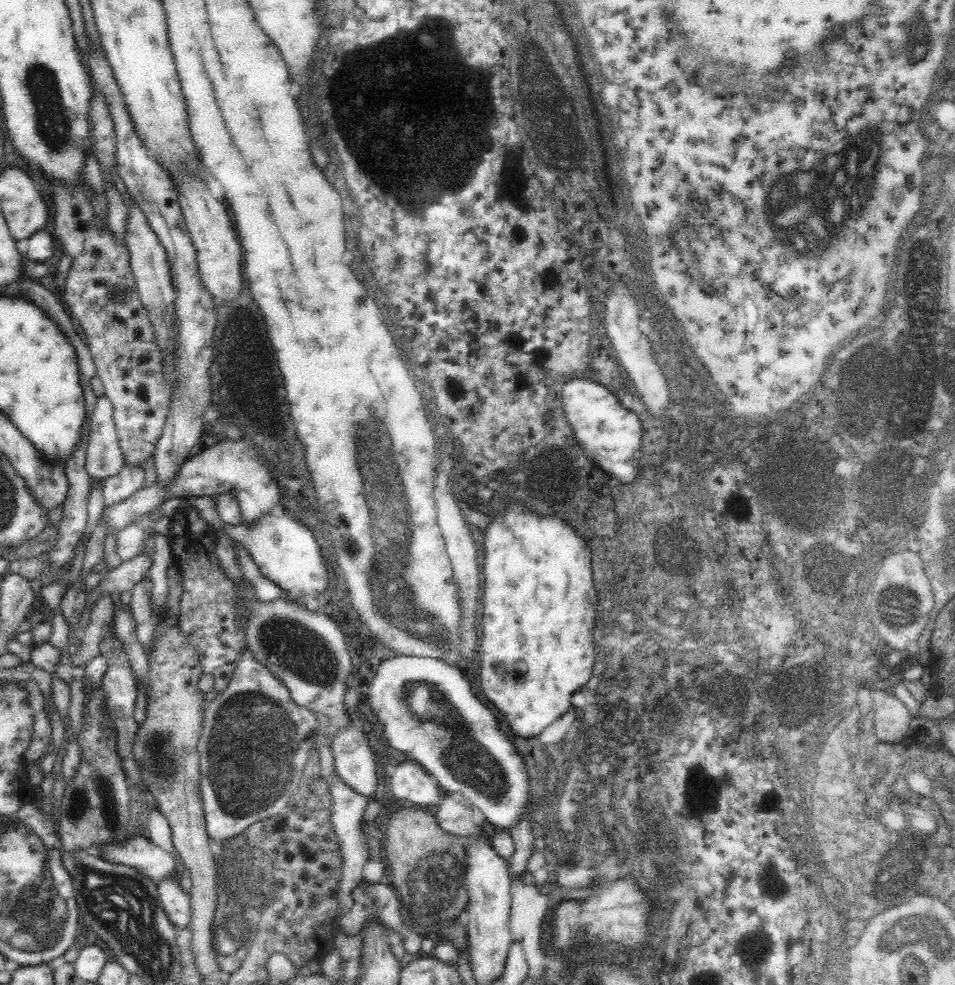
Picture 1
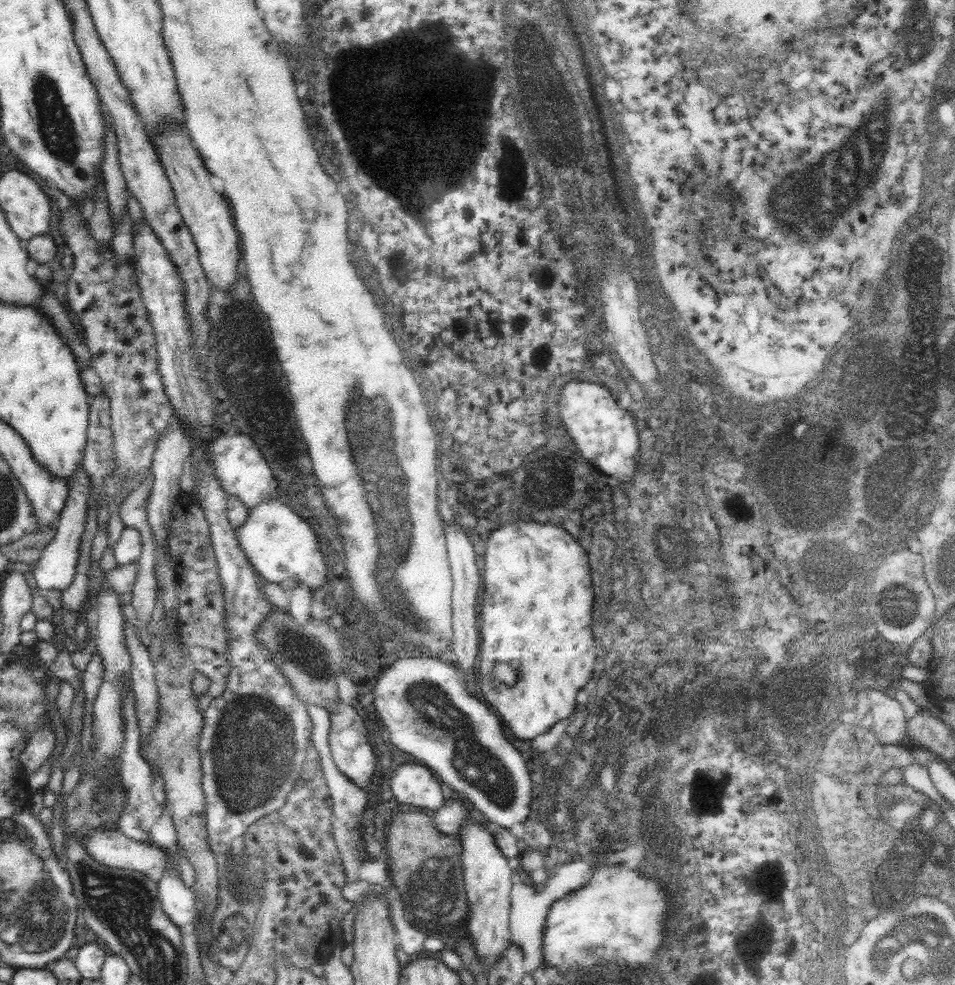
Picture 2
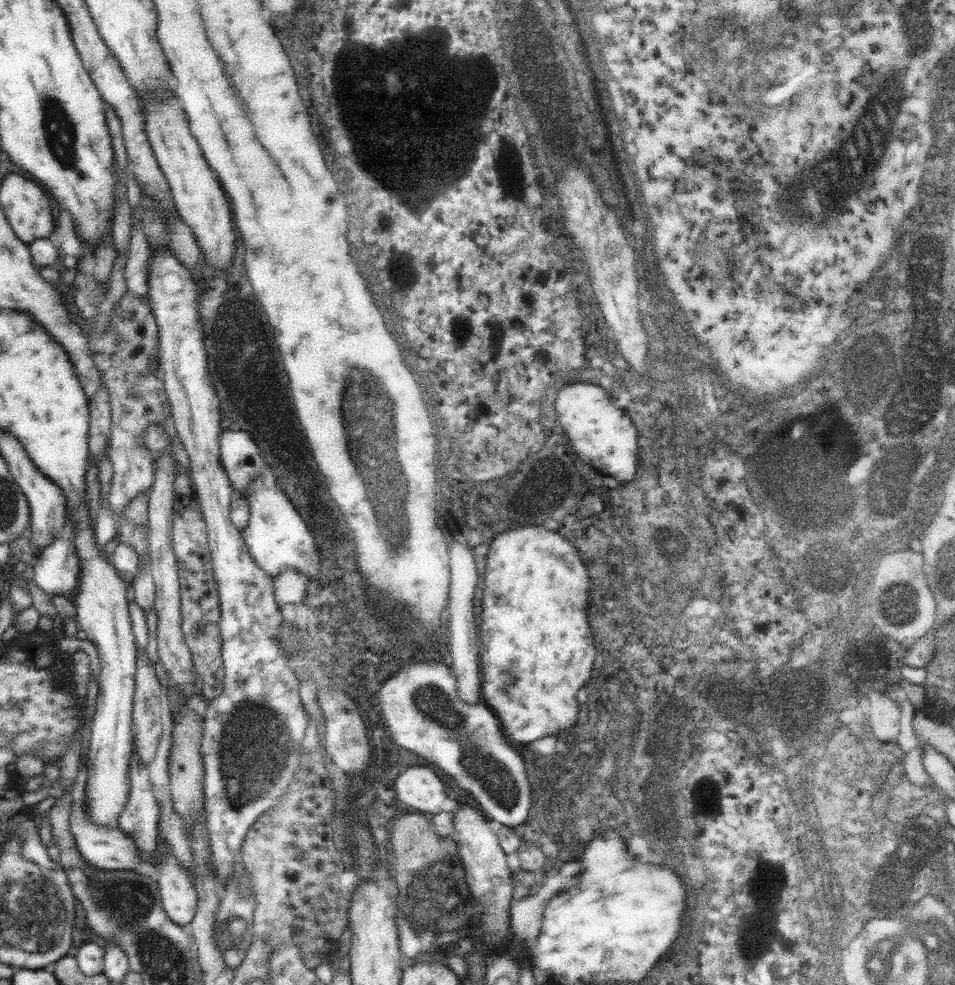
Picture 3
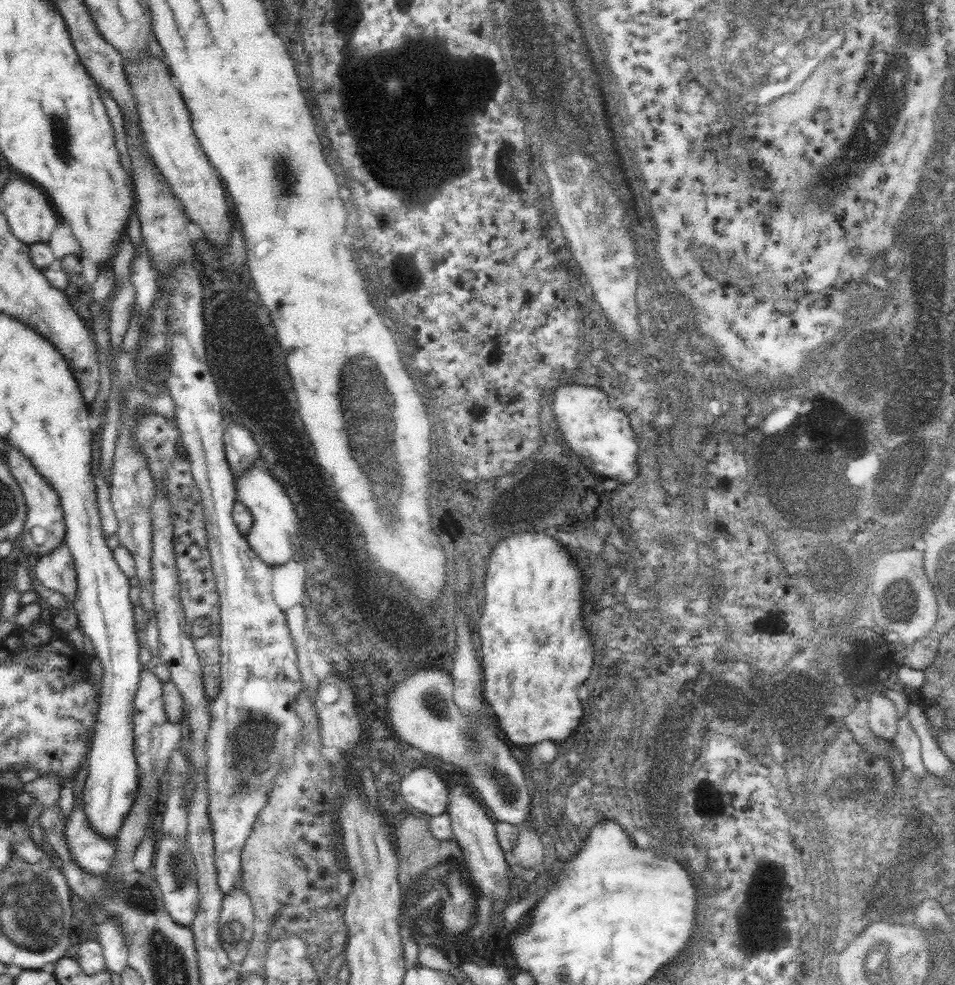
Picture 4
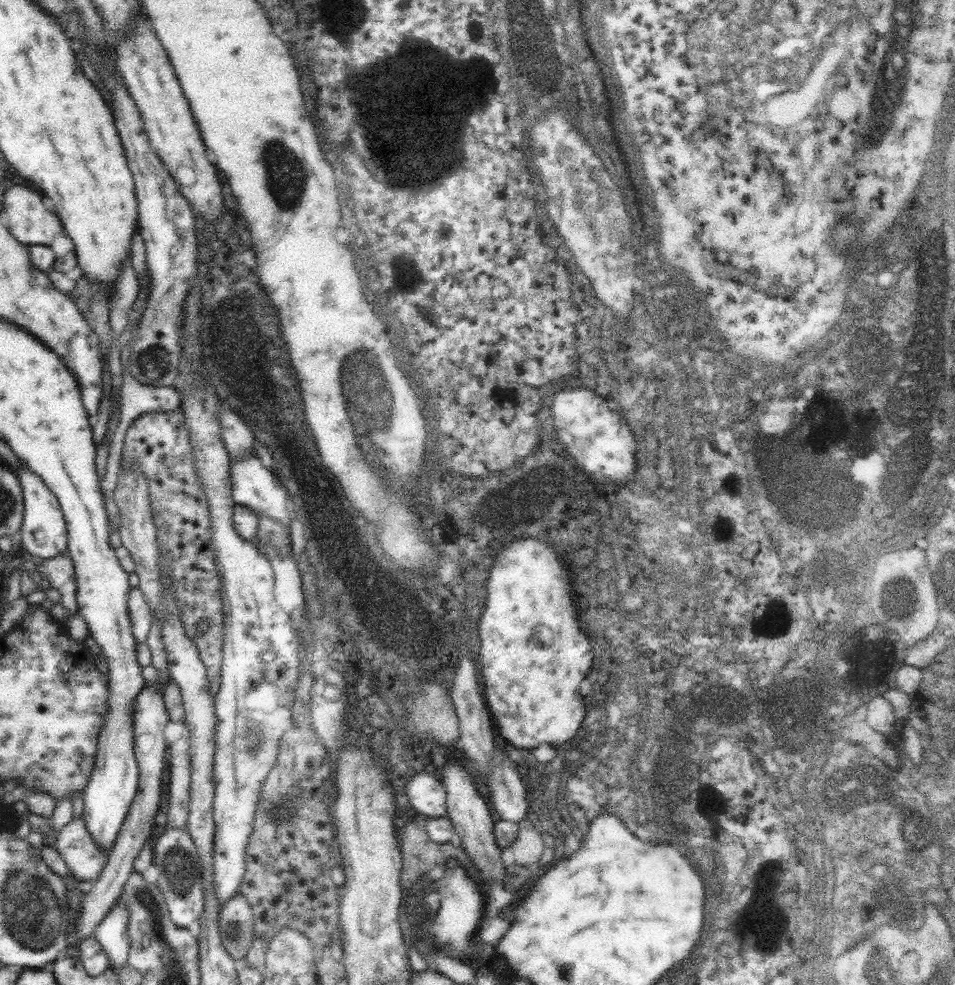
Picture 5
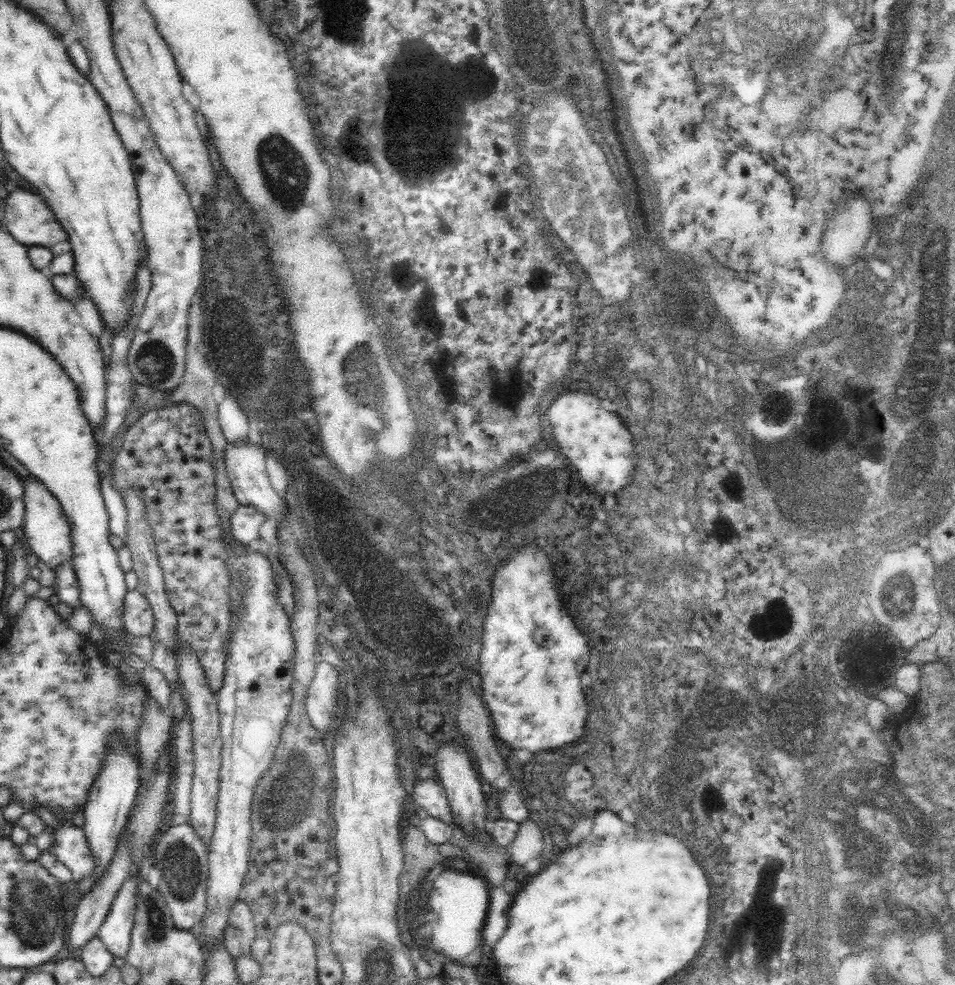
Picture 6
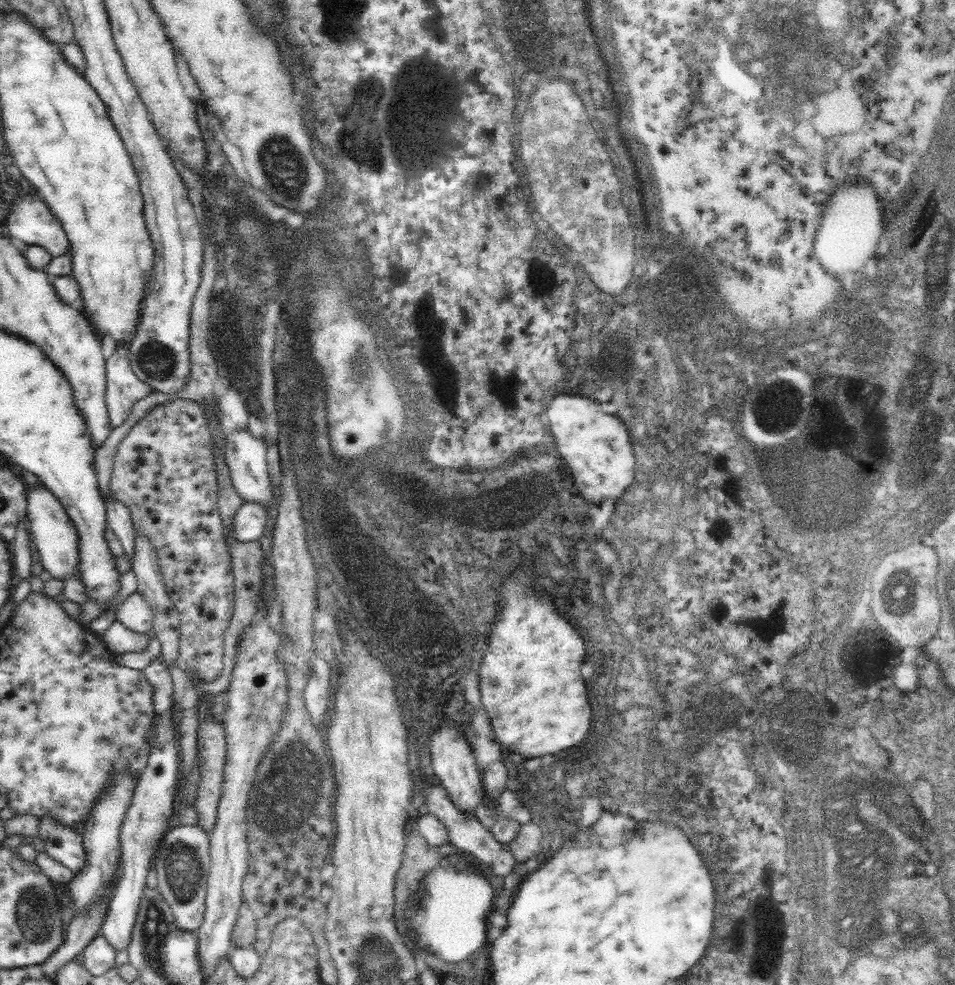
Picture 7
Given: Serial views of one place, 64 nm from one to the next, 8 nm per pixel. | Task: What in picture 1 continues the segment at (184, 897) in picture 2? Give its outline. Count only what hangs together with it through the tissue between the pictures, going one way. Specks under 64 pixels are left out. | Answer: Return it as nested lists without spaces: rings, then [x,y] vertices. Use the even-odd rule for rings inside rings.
[[[160,880],[157,882],[157,894],[172,924],[177,929],[187,928],[192,916],[191,895],[182,890],[178,880]]]

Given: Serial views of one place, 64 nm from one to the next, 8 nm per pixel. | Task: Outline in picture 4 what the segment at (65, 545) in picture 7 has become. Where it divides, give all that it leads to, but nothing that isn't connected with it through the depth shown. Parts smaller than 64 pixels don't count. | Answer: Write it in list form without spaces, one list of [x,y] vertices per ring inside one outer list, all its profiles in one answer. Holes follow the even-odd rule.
[[[6,442],[4,457],[25,498],[27,515],[19,539],[24,542],[24,546],[28,548],[33,558],[46,557],[54,548],[58,548],[62,542],[65,542],[66,526],[60,496],[43,480],[36,468],[32,466],[32,462],[16,446]]]

